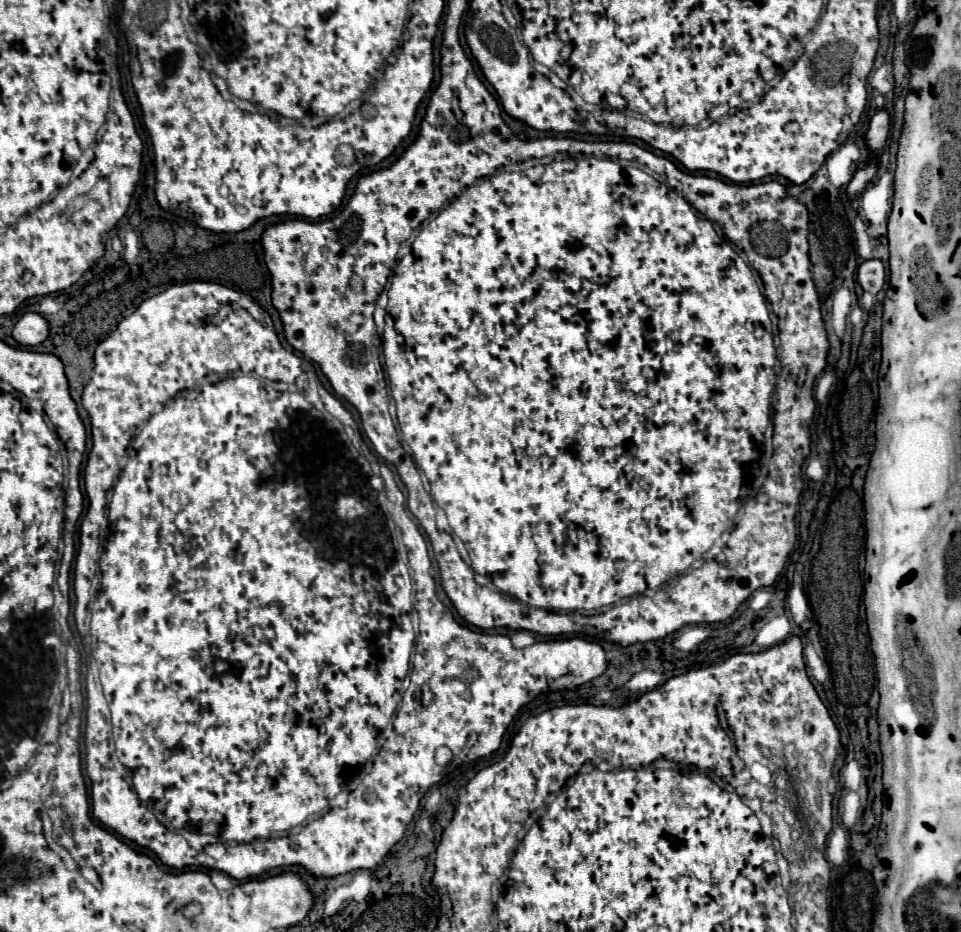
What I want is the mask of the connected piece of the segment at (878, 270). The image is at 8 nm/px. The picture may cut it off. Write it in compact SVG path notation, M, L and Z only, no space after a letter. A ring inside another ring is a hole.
M865 260L857 270L857 280L863 290L877 294L885 282L885 272L883 272L881 260Z

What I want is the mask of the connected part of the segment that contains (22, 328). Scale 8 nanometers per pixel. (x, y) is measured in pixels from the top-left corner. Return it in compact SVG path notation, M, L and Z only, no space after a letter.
M35 312L23 314L13 328L13 338L21 346L41 344L47 336L49 336L49 324L41 314Z

